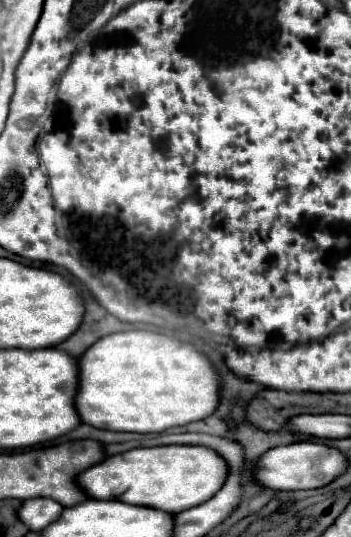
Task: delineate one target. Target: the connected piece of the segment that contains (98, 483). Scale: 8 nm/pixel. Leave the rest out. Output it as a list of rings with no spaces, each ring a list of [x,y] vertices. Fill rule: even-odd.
[[[155,446],[109,456],[85,470],[79,484],[95,500],[121,500],[177,514],[177,510],[187,510],[197,502],[205,502],[205,498],[213,498],[221,482],[225,482],[225,474],[229,470],[225,470],[221,454],[207,450],[207,446]]]

